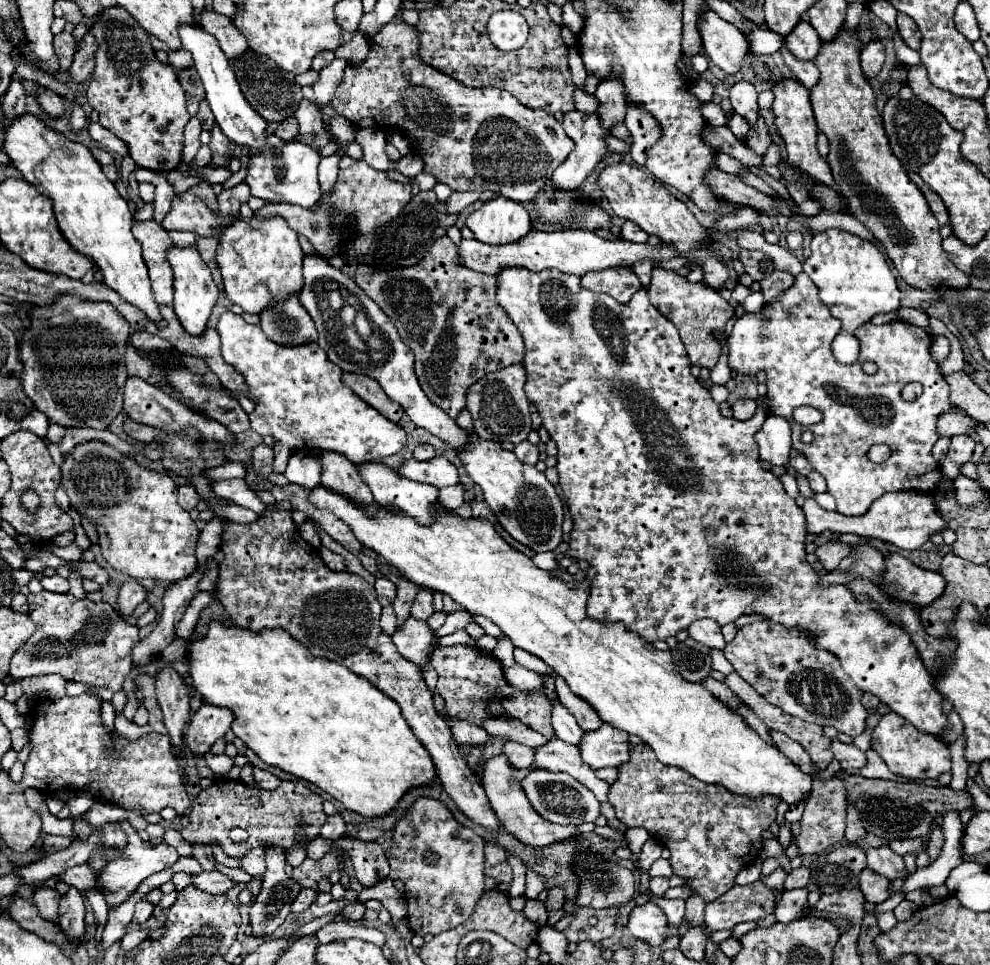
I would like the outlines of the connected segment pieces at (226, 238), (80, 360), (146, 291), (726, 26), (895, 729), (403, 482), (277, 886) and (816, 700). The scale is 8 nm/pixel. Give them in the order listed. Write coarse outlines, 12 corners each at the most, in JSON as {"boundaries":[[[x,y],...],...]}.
{"boundaries":[[[281,216],[237,218],[215,260],[227,298],[259,314],[303,286]],[[109,302],[31,310],[25,394],[51,422],[123,410],[129,322]],[[21,114],[3,152],[59,230],[151,320],[127,200],[91,150]],[[713,10],[699,14],[705,56],[727,74],[749,50],[745,34]],[[885,714],[871,748],[911,780],[951,770],[943,740]],[[381,462],[357,468],[379,506],[431,522],[435,486]],[[269,846],[263,886],[251,904],[253,936],[275,932],[301,886],[277,872]],[[767,622],[725,658],[773,706],[853,738],[863,692],[827,650]]]}

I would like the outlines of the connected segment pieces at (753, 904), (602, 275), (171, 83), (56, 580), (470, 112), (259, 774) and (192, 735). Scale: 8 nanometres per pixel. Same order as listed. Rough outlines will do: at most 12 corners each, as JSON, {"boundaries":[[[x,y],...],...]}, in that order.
{"boundaries":[[[757,880],[733,886],[705,906],[709,930],[731,930],[773,912]],[[631,270],[585,274],[583,286],[627,304],[641,288]],[[103,8],[87,100],[137,166],[181,162],[191,118],[171,64]],[[61,576],[43,578],[41,584],[49,592],[67,592],[69,584]],[[403,8],[329,106],[453,192],[535,198],[575,144],[427,66]],[[255,768],[255,782],[263,790],[275,790],[281,784],[275,774]],[[203,704],[185,732],[185,744],[201,756],[225,736],[233,716]]]}

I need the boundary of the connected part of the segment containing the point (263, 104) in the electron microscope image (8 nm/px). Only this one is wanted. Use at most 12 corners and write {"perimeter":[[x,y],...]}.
{"perimeter":[[249,50],[233,64],[247,102],[285,120],[303,100],[291,72]]}

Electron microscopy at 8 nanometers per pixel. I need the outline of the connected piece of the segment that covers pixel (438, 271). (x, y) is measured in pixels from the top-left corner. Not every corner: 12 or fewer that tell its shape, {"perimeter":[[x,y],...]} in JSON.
{"perimeter":[[443,236],[441,264],[343,268],[415,354],[453,420],[483,374],[523,360],[495,302]]}

